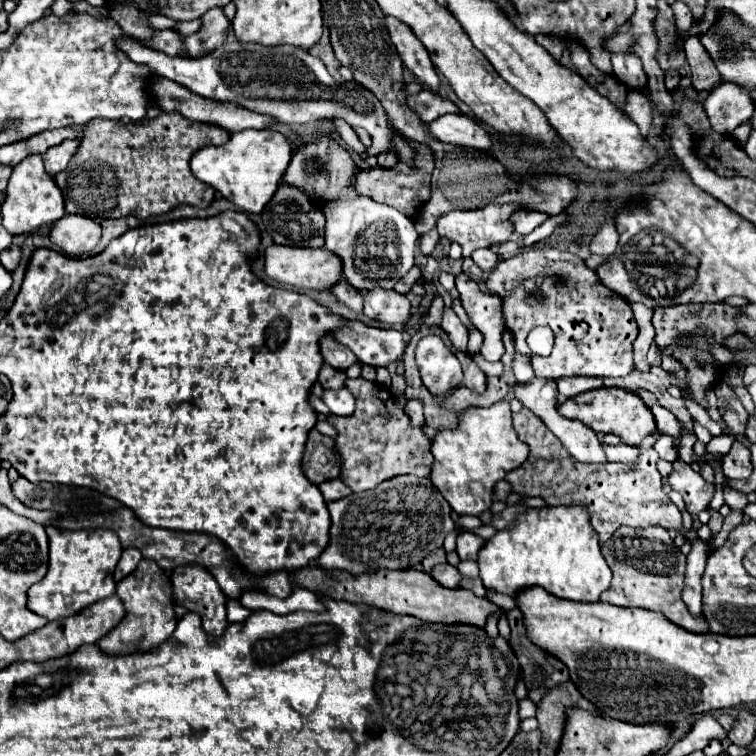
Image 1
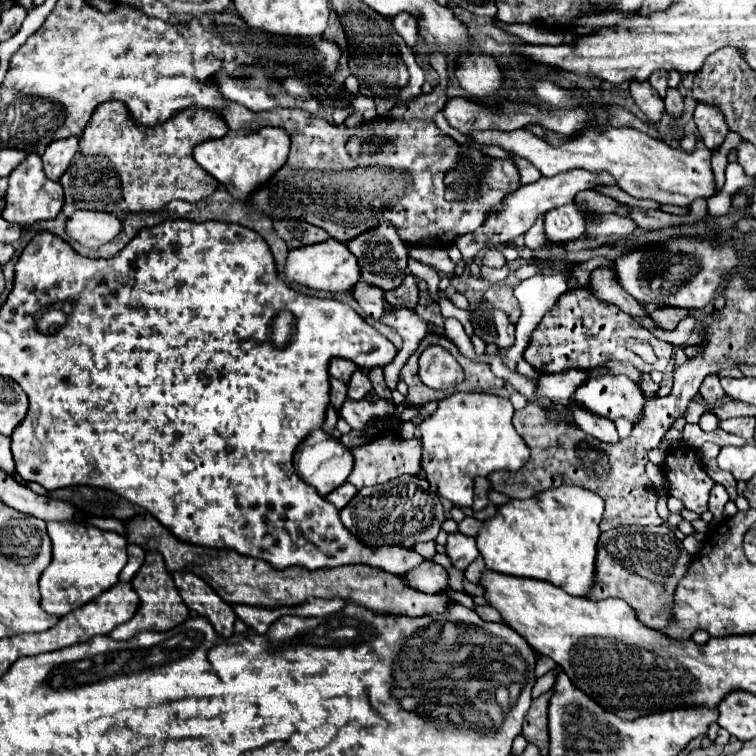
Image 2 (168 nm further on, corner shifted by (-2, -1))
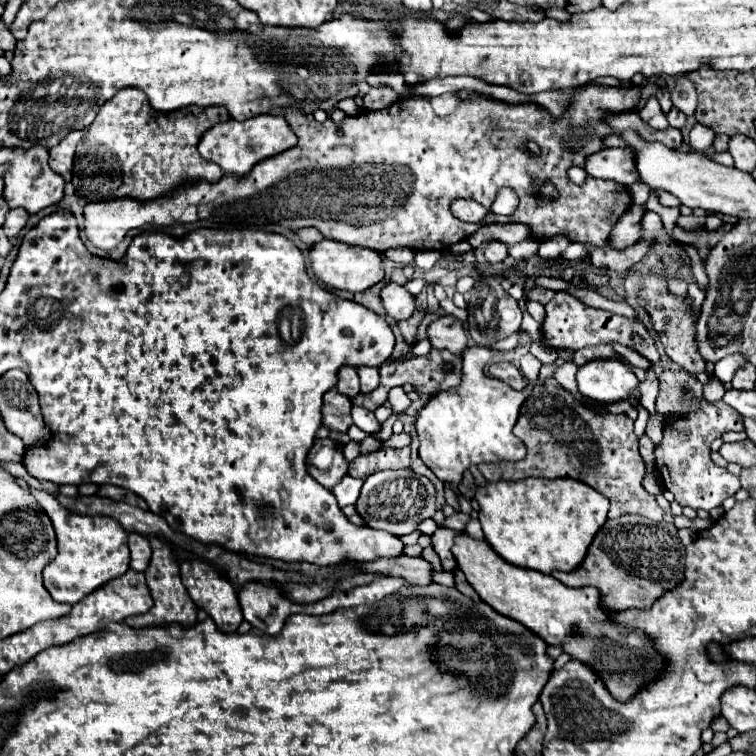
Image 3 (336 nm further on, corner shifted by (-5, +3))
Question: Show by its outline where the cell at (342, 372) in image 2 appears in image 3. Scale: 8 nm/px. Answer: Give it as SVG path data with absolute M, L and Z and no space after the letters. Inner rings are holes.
M341 368L339 372L339 384L337 384L337 390L349 398L355 398L359 394L359 376L355 372L355 368Z

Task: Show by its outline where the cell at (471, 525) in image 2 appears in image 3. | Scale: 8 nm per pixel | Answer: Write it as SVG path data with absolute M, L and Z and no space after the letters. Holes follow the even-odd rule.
M457 512L457 514L449 516L449 518L445 518L443 526L445 526L445 528L451 528L451 530L457 530L457 532L461 532L461 530L465 528L465 524L467 524L469 520L471 520L471 518L469 518L469 514L463 514L463 512Z

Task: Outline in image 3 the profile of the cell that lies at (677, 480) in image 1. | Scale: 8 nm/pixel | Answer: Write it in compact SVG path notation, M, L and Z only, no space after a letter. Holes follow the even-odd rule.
M701 398L697 408L687 408L681 416L667 416L663 426L663 440L655 448L655 464L659 470L659 476L663 480L663 486L673 492L675 500L681 506L689 506L693 510L705 510L711 512L713 508L721 506L725 498L733 496L741 484L739 478L729 474L725 468L719 468L711 460L711 442L715 438L721 438L723 432L743 430L741 416L737 412L731 412L723 400L711 404L705 398Z

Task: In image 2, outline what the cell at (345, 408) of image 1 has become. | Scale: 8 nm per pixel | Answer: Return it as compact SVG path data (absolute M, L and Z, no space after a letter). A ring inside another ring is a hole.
M346 398L346 402L340 408L340 416L354 428L354 430L364 430L368 426L368 420L372 418L384 418L393 416L395 404L390 404L384 399L378 402L368 402L368 400L352 400Z

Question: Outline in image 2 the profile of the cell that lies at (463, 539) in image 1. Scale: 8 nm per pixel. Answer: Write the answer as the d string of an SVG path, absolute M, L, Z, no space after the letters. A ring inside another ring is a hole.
M462 532L450 534L448 544L446 544L446 554L450 556L454 568L466 570L466 566L478 558L478 548L476 548L476 538L466 536Z

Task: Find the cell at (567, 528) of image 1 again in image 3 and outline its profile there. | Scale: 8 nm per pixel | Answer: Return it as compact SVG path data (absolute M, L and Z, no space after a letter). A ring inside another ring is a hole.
M549 478L487 482L475 490L475 500L479 502L479 522L485 540L493 550L515 566L543 574L575 568L609 512L609 500L579 480L571 480L571 484Z

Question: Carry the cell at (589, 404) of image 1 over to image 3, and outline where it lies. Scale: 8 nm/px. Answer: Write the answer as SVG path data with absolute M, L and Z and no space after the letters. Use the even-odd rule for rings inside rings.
M609 358L591 360L579 366L575 380L583 396L605 404L633 396L639 384L639 380L627 364Z

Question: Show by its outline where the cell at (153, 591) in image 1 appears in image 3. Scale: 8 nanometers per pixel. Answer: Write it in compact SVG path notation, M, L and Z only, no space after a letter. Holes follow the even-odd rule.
M149 536L149 542L151 542L151 548L153 548L153 556L151 556L151 564L145 572L145 578L147 578L147 586L151 588L151 596L155 600L155 606L151 608L151 612L143 614L143 616L131 616L131 620L125 620L127 626L139 630L139 628L147 628L147 626L161 626L161 624L183 624L185 628L193 626L197 622L197 606L195 602L191 600L187 588L183 586L181 582L181 576L179 576L179 562L177 562L177 556L173 552L173 548L155 538L155 536Z

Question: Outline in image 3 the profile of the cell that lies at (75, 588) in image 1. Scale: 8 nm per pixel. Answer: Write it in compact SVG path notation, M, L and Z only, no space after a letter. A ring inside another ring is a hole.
M19 480L23 488L27 488L39 504L45 508L45 512L51 516L51 522L57 532L57 558L49 562L43 570L43 582L49 594L57 602L77 604L87 594L91 594L95 588L103 586L107 580L121 576L129 570L129 548L127 548L127 532L115 524L109 516L81 516L75 512L69 512L65 506L57 502L55 496L29 488L23 480Z

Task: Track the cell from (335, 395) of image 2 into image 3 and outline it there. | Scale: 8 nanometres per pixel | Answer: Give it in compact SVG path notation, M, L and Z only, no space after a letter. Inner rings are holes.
M331 388L325 392L323 400L323 426L327 426L331 432L347 432L353 424L351 420L351 400L337 392L337 388Z

